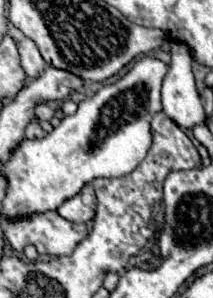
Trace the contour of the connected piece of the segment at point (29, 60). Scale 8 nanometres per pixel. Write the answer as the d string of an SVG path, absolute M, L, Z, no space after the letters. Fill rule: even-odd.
M22 39L18 43L18 53L20 53L20 65L28 77L40 77L44 73L46 61L42 59L40 51L32 43L32 39Z

